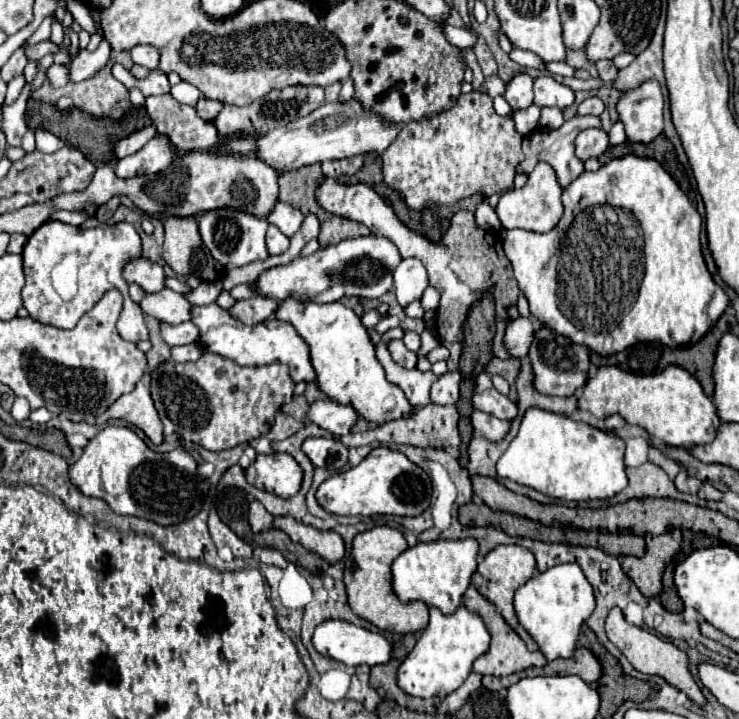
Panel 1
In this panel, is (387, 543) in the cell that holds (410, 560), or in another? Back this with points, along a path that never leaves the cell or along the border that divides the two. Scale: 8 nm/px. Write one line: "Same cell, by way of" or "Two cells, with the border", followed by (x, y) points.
Two cells, with the border (409, 548), (402, 552), (392, 564), (393, 591), (403, 603), (422, 601), (429, 607)

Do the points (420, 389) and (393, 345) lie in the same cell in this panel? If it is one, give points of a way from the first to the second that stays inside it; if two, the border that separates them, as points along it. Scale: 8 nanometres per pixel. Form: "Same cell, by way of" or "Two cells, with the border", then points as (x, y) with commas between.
Two cells, with the border (386, 344), (390, 351), (390, 356), (396, 364), (409, 369), (416, 367)

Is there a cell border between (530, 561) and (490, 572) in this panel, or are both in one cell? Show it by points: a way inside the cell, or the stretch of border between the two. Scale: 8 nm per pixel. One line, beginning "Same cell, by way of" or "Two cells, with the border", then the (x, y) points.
Same cell, by way of (510, 572)

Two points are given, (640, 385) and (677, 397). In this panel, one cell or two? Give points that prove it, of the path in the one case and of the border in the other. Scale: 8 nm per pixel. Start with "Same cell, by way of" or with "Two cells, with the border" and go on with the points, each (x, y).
Same cell, by way of (642, 396)

